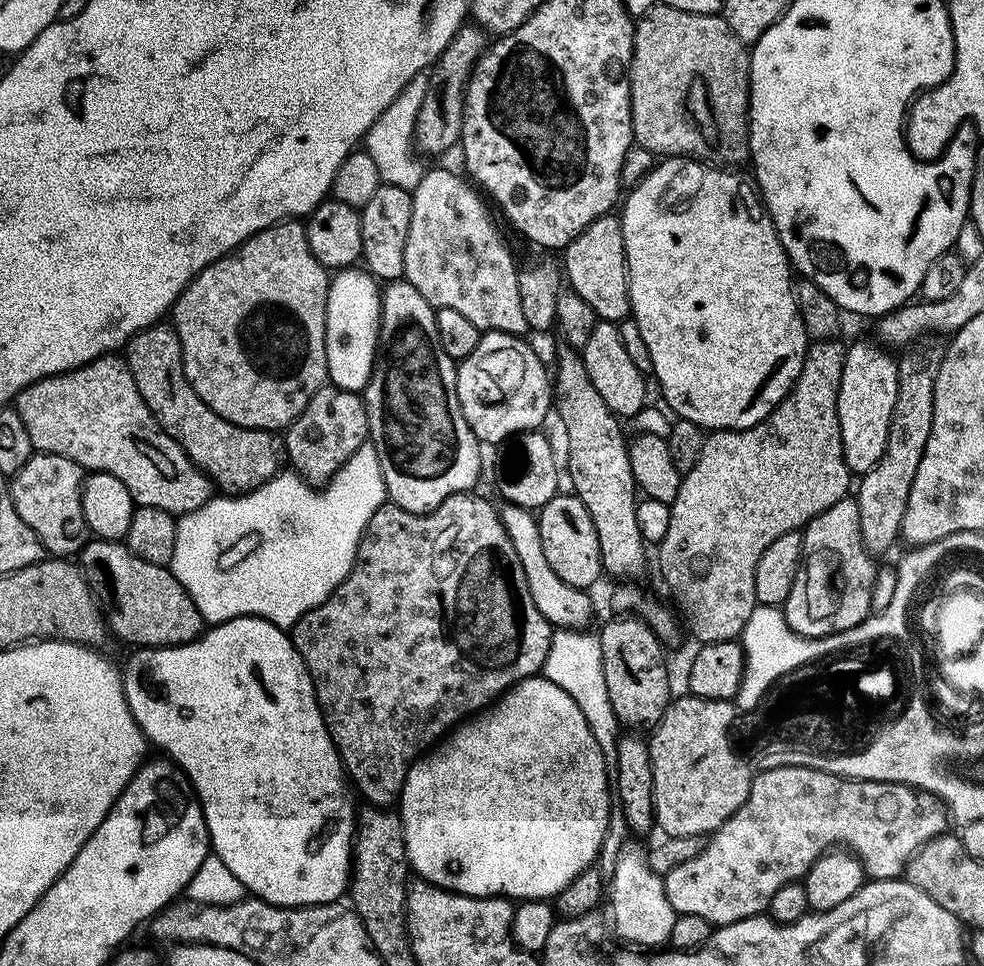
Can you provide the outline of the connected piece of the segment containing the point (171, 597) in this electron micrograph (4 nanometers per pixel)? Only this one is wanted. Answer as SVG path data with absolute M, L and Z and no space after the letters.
M89 539L78 553L78 564L85 580L92 587L92 594L106 617L106 627L113 637L117 636L118 639L140 648L171 648L173 644L189 644L191 640L198 640L205 631L206 622L198 606L190 598L182 582L178 582L171 567L154 566L154 562L138 558L138 554L128 549L127 543Z

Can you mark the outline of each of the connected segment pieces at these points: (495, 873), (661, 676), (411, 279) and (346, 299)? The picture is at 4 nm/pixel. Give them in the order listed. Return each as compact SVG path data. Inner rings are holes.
M543 674L528 676L512 685L487 708L455 725L435 747L423 753L406 774L404 789L398 801L398 815L404 827L404 850L411 871L419 879L428 880L440 888L448 888L451 892L461 892L467 896L502 896L521 902L554 898L570 882L574 882L574 878L593 867L596 855L604 844L604 835L608 832L610 764L604 761L604 752L584 716L587 716L585 709L574 702L574 698L570 698L562 686L554 686L554 682L550 682Z
M632 614L613 615L613 620L606 621L598 631L602 674L606 678L602 692L603 695L608 695L608 704L622 723L654 726L662 718L673 695L672 688L668 685L668 664L664 661L662 641L651 623L647 619L639 620L630 615Z
M429 167L418 186L411 189L412 213L410 234L406 238L403 279L412 284L414 290L418 290L418 294L422 294L422 298L426 298L432 308L458 310L470 318L470 322L474 322L481 333L505 332L524 336L529 327L522 314L522 298L518 294L518 260L508 253L507 246L500 241L491 218L484 213L479 198L472 193L473 185L461 176L448 168Z
M353 266L337 271L328 282L326 298L326 366L328 380L342 390L363 393L378 359L380 342L380 297L382 288L367 271Z

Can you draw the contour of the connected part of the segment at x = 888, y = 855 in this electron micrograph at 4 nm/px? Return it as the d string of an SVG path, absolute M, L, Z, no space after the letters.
M782 765L776 769L757 771L753 775L750 794L746 798L746 802L742 802L742 806L738 806L735 814L721 828L716 829L707 837L705 848L696 857L674 866L672 870L663 875L666 898L678 914L698 914L698 918L706 918L706 922L713 926L737 924L740 920L767 913L770 898L774 898L774 894L778 894L778 890L782 890L782 886L803 881L804 877L808 875L808 871L815 866L816 859L823 856L833 846L840 845L851 852L863 864L865 877L874 880L894 880L905 875L912 855L921 846L933 840L935 836L943 836L949 831L948 824L950 825L950 812L944 801L939 796L931 792L917 790L910 784L895 784L892 781L853 780L850 777L835 776L832 773L800 765Z

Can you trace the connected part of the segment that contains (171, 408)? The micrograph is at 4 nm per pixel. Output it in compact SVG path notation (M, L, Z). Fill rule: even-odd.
M157 322L151 328L143 328L136 336L132 337L126 345L126 359L130 366L130 374L134 374L134 386L138 386L138 394L142 394L142 402L150 406L150 410L156 415L156 421L186 450L186 454L197 468L201 468L208 475L208 479L221 493L243 494L253 492L258 486L262 486L281 471L286 460L283 439L275 431L267 428L243 428L234 422L226 422L198 394L194 394L194 386L184 373L184 363L182 362L182 346L175 328L168 322Z

